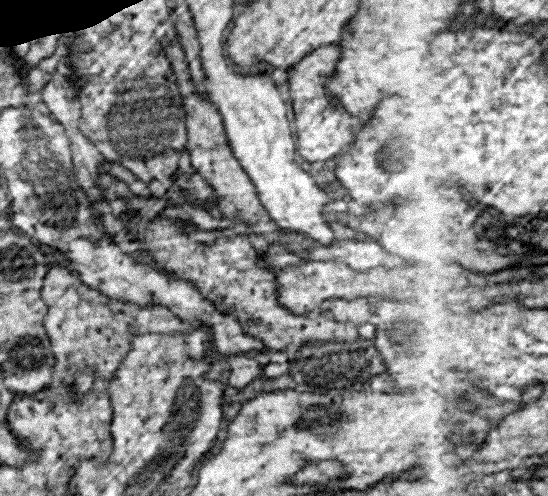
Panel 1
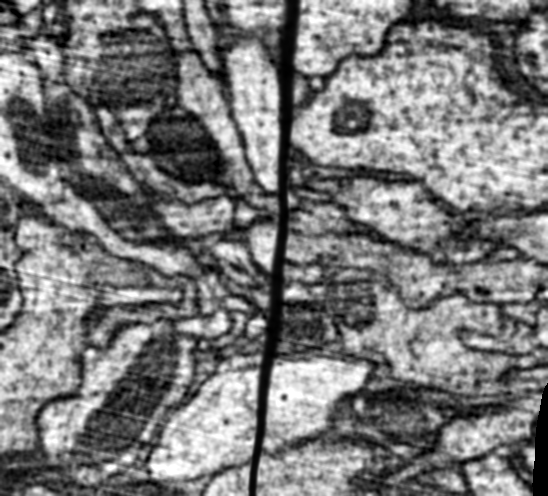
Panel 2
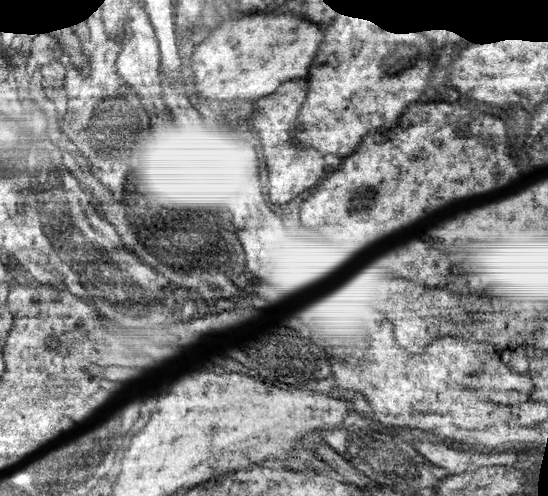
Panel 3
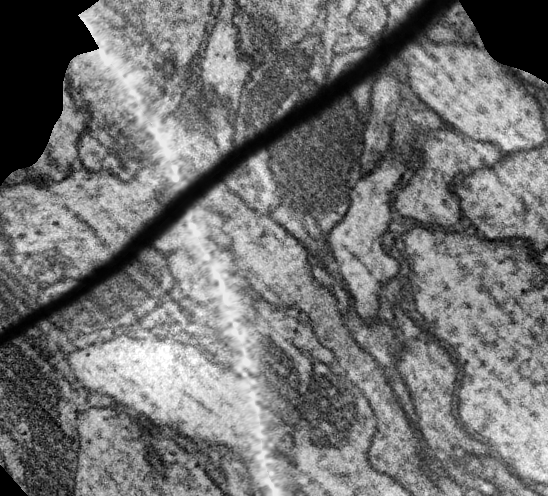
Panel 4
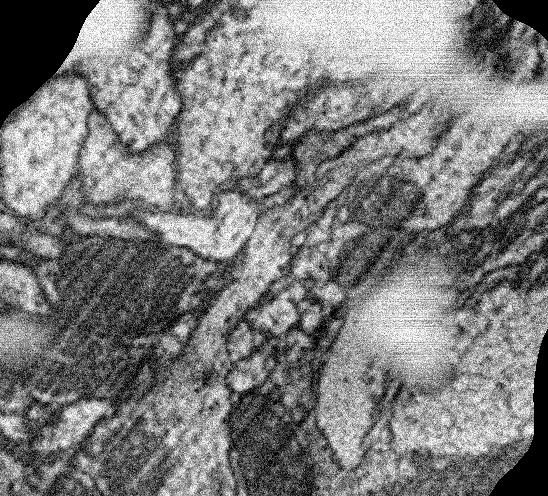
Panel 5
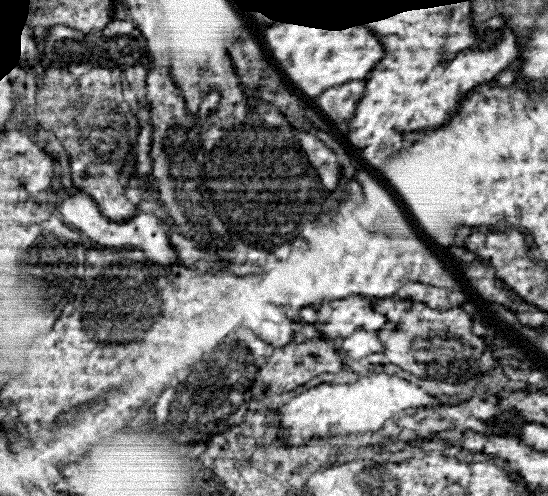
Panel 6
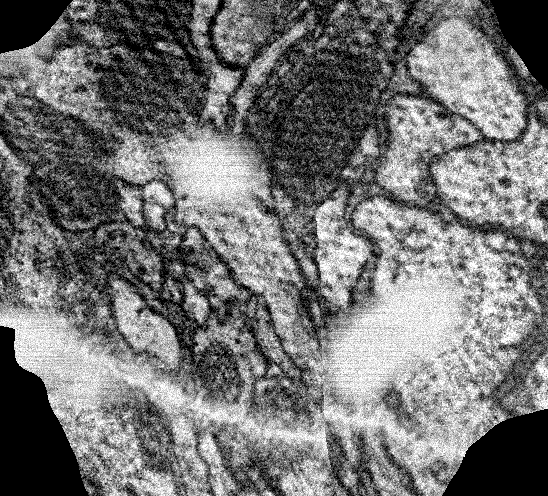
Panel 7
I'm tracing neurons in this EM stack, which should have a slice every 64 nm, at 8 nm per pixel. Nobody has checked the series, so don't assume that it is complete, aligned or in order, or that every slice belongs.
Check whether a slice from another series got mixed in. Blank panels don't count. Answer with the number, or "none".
none

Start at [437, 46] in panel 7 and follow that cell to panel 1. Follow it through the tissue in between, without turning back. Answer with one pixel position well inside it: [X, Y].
[282, 28]

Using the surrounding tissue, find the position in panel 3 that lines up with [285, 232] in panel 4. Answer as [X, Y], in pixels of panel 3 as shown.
[226, 314]

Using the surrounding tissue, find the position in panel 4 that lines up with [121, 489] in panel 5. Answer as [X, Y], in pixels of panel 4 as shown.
[159, 182]

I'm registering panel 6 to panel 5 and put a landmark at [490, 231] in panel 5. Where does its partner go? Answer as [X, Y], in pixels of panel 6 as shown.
[541, 430]

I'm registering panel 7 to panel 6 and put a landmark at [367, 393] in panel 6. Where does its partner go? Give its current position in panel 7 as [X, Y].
[157, 328]

